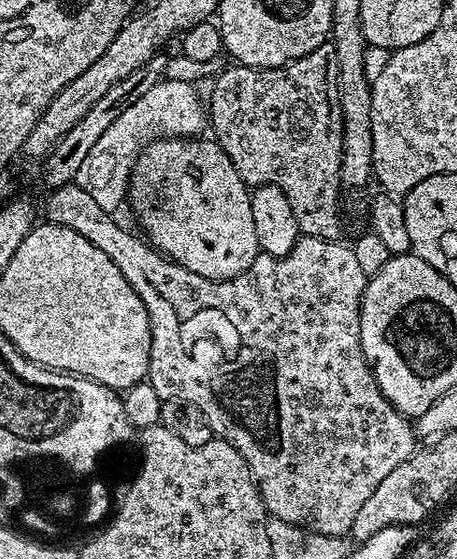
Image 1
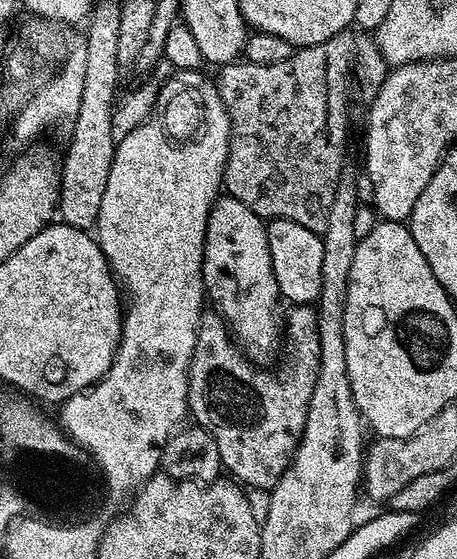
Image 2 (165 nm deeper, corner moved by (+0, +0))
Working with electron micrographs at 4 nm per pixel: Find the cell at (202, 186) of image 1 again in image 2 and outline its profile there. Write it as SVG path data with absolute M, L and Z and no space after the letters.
M224 194L212 206L206 226L202 274L211 307L213 304L213 309L234 326L234 339L244 355L254 362L260 356L277 352L282 316L276 313L276 307L282 304L282 297L270 262L268 225L250 206L242 206L238 198Z

